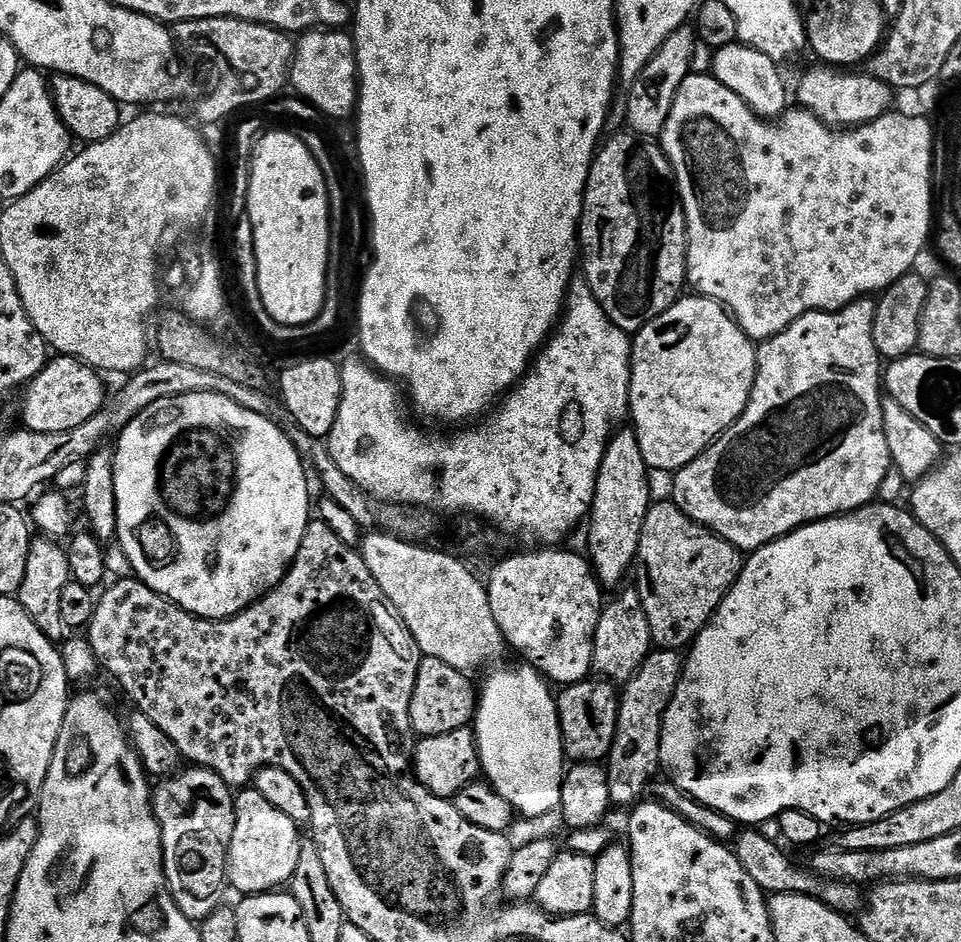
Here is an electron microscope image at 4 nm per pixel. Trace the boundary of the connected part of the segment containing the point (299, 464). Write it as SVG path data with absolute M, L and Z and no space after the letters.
M195 392L182 394L178 398L162 398L162 402L154 402L149 408L142 410L138 418L134 418L125 426L116 442L116 448L114 447L118 498L116 535L126 558L130 558L133 564L135 575L146 586L150 586L150 590L165 596L170 602L185 608L199 619L227 620L229 616L243 612L251 604L262 599L267 592L280 585L302 546L310 513L308 513L308 476L304 473L305 461L290 442L290 438L286 438L284 431L274 421L267 420L262 414L254 414L254 410L246 410L246 406L238 406L238 402L222 394Z

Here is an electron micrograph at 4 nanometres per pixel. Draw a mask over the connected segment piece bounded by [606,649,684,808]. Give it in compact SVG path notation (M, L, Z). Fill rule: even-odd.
M673 649L654 650L649 653L638 674L621 691L619 724L606 758L610 798L615 807L635 805L661 769L661 731L664 729L665 710L673 700L674 690L680 681L683 661L683 657Z

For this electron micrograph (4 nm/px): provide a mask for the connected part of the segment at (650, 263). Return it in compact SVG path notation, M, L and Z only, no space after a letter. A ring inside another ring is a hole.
M623 130L617 136L612 136L603 141L602 147L597 151L595 160L592 161L592 169L588 175L588 185L584 191L584 209L580 215L580 226L578 229L578 248L582 253L582 268L584 264L583 279L588 281L594 298L606 310L609 318L618 325L623 332L635 334L642 331L647 324L654 322L670 306L681 299L686 288L686 277L688 275L688 227L684 217L684 207L680 205L680 193L676 190L676 177L672 175L672 167L666 158L664 149L660 147L655 139L637 136L631 130Z

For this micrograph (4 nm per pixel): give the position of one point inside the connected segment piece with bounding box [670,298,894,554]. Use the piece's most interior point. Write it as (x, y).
(811, 444)

